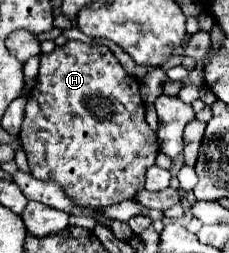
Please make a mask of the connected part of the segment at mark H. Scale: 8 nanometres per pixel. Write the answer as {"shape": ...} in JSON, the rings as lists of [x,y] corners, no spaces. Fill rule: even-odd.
{"shape":[[[67,41],[63,47],[55,47],[53,53],[41,55],[41,67],[39,67],[39,75],[37,75],[37,85],[31,91],[31,95],[27,99],[27,105],[25,105],[25,117],[23,117],[19,141],[21,141],[21,147],[27,153],[31,175],[37,177],[37,179],[43,179],[43,181],[57,181],[63,187],[63,191],[81,207],[105,207],[105,205],[113,205],[113,203],[121,203],[125,199],[131,199],[137,191],[143,189],[145,171],[151,165],[155,165],[155,153],[159,151],[157,137],[151,131],[151,127],[147,125],[147,121],[145,121],[145,103],[141,101],[137,79],[133,79],[133,77],[129,77],[125,73],[121,63],[115,59],[115,55],[107,47],[89,45],[89,43],[83,43],[83,41]]]}

